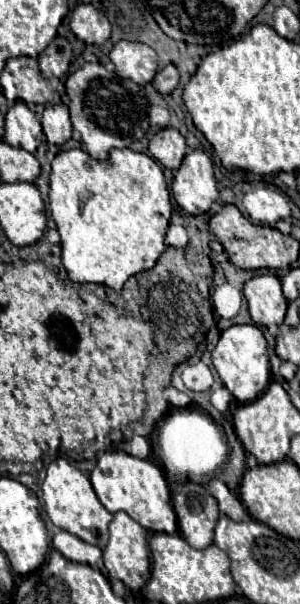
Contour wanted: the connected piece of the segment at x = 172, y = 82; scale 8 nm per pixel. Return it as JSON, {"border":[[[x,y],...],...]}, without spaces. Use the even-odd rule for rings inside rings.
{"border":[[[167,64],[165,68],[161,68],[153,80],[153,86],[161,92],[161,94],[171,94],[179,84],[179,72],[173,64]]]}

